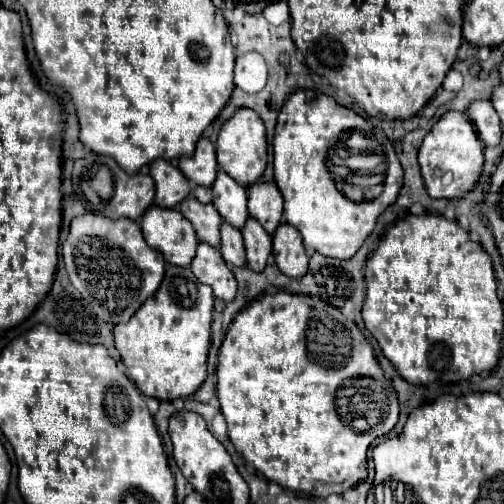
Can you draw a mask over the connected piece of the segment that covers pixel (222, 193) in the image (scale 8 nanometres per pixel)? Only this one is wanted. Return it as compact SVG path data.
M220 169L216 175L216 181L212 185L212 193L214 193L212 203L218 209L218 213L222 215L222 219L226 219L232 227L242 229L244 221L248 219L246 187L232 181L232 177L228 177L228 173L224 173Z

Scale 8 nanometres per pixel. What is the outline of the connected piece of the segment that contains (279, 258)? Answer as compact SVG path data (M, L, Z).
M280 225L272 237L272 243L276 265L284 275L302 277L308 271L308 255L302 245L302 237L292 225Z

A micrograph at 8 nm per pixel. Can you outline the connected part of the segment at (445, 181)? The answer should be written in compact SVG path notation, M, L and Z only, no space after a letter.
M460 111L444 113L430 129L430 133L424 137L422 147L418 151L418 163L422 169L428 195L434 199L464 197L474 187L482 171L482 163L484 163L482 149L484 145L478 141L476 129L466 113Z

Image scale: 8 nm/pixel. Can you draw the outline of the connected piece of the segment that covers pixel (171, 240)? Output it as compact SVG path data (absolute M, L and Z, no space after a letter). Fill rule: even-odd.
M152 205L140 219L146 243L160 251L164 259L178 267L188 267L198 245L192 223L178 209L162 209Z

